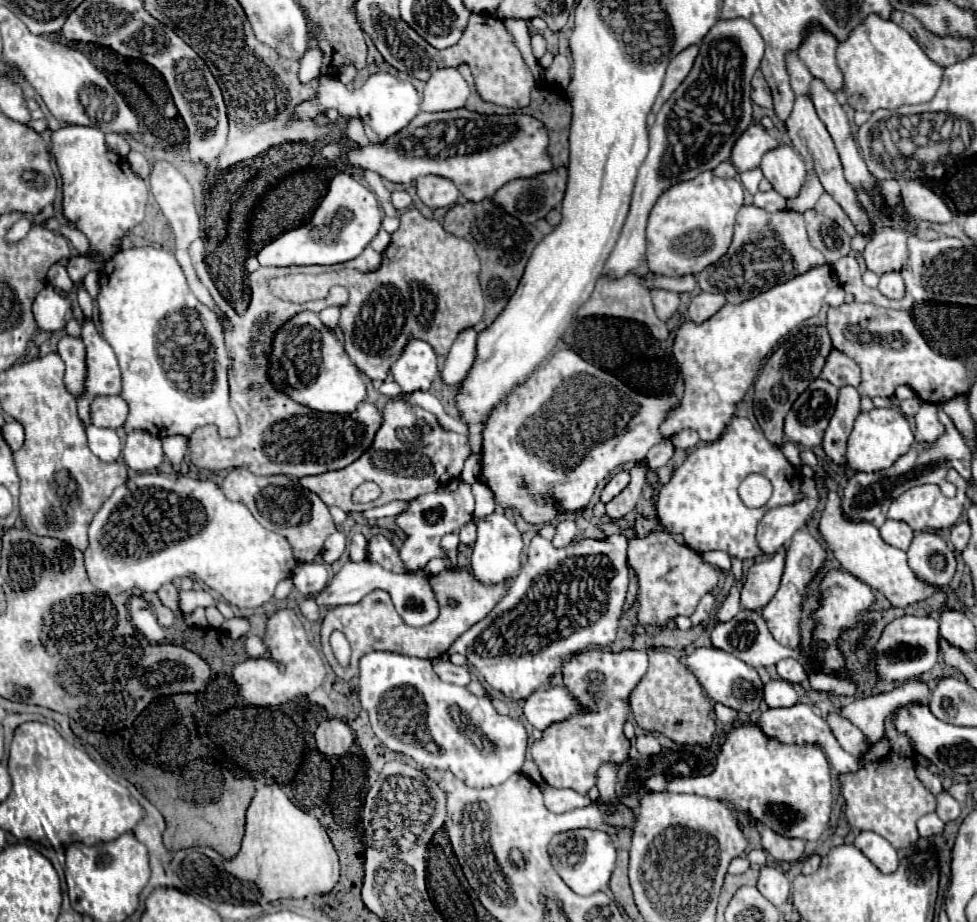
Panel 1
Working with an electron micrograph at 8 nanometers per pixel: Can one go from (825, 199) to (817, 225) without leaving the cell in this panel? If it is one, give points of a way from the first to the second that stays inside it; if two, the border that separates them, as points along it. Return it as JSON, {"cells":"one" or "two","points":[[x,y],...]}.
{"cells":"two","points":[[813,209],[837,222],[851,239]]}

